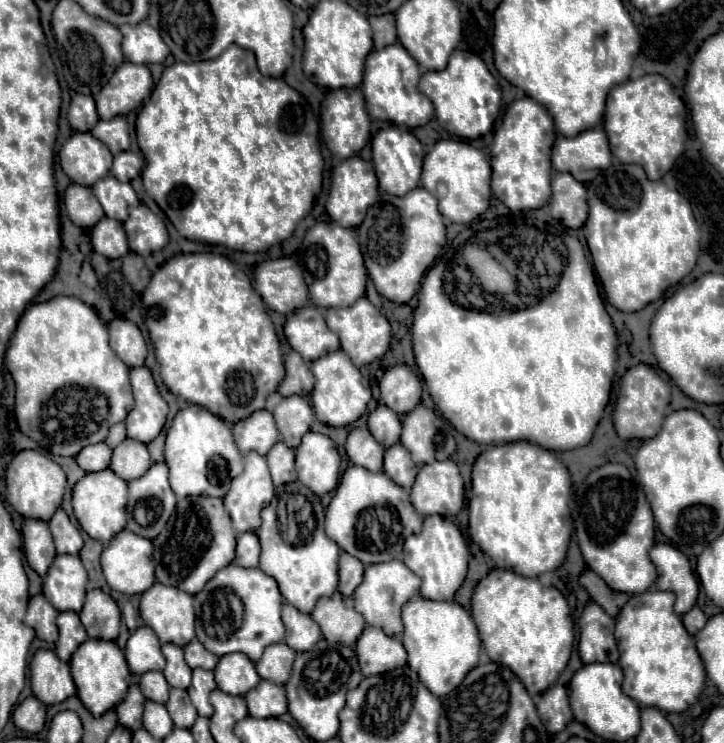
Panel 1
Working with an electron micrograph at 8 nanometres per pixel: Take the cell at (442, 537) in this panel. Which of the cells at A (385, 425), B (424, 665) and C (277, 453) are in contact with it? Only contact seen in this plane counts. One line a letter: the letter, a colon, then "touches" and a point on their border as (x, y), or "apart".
A: apart
B: touches (435, 599)
C: apart

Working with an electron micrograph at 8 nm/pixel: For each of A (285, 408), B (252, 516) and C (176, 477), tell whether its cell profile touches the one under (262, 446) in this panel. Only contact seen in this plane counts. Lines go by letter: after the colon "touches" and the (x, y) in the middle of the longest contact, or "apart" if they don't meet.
A: touches (275, 424)
B: touches (254, 452)
C: touches (234, 440)

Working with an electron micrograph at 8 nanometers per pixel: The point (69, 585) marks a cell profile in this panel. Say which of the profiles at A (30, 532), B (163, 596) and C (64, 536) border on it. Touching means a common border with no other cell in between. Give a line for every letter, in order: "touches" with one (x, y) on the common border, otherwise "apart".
A: touches (50, 565)
B: apart
C: touches (68, 553)

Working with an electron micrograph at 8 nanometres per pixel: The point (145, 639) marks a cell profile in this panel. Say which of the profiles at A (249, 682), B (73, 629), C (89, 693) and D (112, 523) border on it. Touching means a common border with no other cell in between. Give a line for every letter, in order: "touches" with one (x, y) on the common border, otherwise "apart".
A: apart
B: apart
C: touches (128, 665)
D: apart

